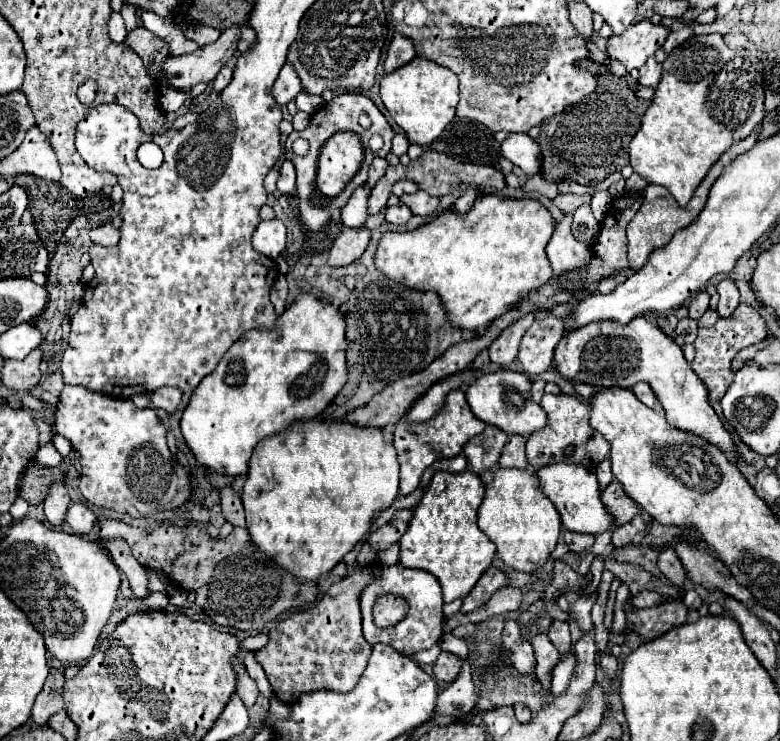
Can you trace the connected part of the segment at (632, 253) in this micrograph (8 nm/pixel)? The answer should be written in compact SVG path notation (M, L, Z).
M755 128L753 134L747 136L745 140L733 144L733 146L719 158L719 162L707 172L707 176L703 178L703 182L699 184L697 192L693 194L693 198L689 200L687 206L679 206L679 204L675 202L675 198L671 196L671 192L665 190L665 188L661 188L661 186L649 184L649 186L645 188L643 204L641 204L641 208L637 210L637 214L633 216L633 220L631 220L629 226L627 226L627 238L629 238L629 254L627 254L627 258L629 258L629 268L631 268L631 270L639 270L639 268L647 262L647 256L649 256L655 248L665 246L677 230L687 228L687 226L699 216L701 208L705 206L705 202L707 202L707 198L709 198L709 190L711 190L713 182L721 176L721 172L725 170L725 166L729 166L729 162L733 162L733 158L737 158L739 154L743 154L743 152L747 152L747 150L751 150L751 148L755 146L757 134L759 134L759 128Z

